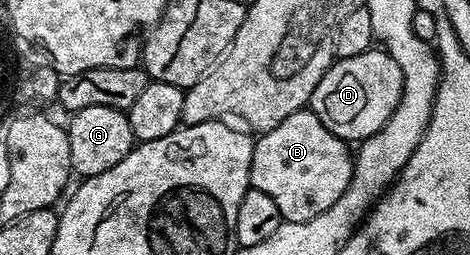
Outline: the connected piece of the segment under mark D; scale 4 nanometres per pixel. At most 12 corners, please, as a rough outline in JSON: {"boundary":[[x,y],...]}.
{"boundary":[[383,48],[336,58],[310,108],[359,144],[390,120],[402,68]]}

